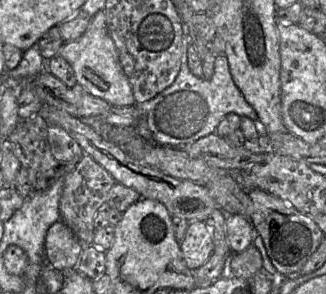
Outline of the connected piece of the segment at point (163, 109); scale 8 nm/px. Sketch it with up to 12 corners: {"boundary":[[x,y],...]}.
{"boundary":[[225,55],[205,80],[187,63],[152,99],[135,104],[133,129],[149,143],[183,148],[230,113],[257,121]]}

